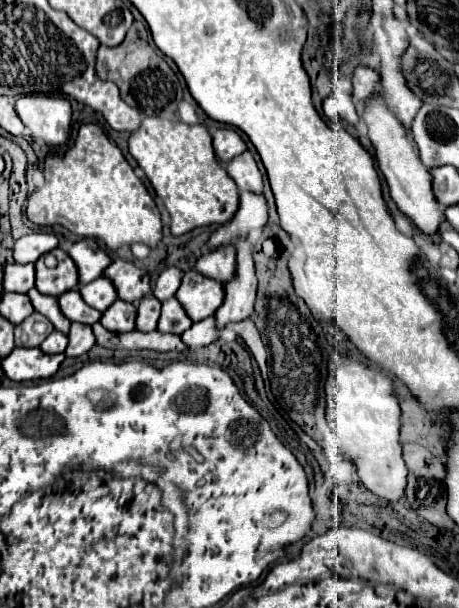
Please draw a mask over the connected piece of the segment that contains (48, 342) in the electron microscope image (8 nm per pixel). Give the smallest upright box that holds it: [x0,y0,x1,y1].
[39,330,67,354]

